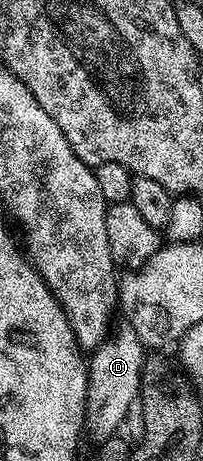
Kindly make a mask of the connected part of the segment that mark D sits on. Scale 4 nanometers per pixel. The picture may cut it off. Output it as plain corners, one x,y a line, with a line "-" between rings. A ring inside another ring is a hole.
126,325
114,328
113,333
108,334
106,341
99,344
90,354
89,366
87,368
87,400
85,401
85,431
88,436
96,439
96,444
102,444
111,436
114,436
119,426
123,423
123,418
130,413
131,407
136,406
139,398
139,386
143,380
143,364
145,362
145,348
143,342
137,337
137,333

